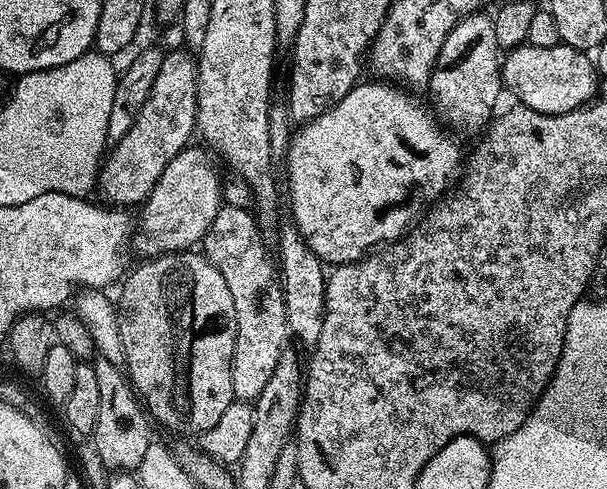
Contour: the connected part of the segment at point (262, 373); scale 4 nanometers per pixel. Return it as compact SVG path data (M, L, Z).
M222 205L221 211L215 216L215 220L211 220L211 228L208 230L208 232L206 232L205 237L203 239L203 253L205 257L209 259L209 262L211 263L211 265L213 265L215 268L219 268L219 272L223 276L223 280L227 280L227 288L231 288L231 300L235 300L235 320L237 321L237 339L235 340L235 348L233 349L233 367L231 368L231 384L233 385L233 397L234 399L237 399L237 400L256 400L257 399L257 397L259 396L259 392L263 392L263 387L266 386L267 380L271 380L271 372L275 372L275 364L279 364L279 356L287 348L288 342L285 342L285 341L287 340L290 341L290 338L291 338L291 333L289 331L289 326L288 326L287 308L285 307L285 294L282 290L282 283L279 281L278 275L276 273L275 275L273 275L273 264L275 268L275 262L274 262L274 259L273 259L273 262L271 259L269 259L269 254L267 251L265 251L265 242L263 239L261 239L261 230L259 227L257 227L256 221L258 222L258 219L254 217L254 215L250 213L248 209L245 209L243 207L231 207L231 206Z

